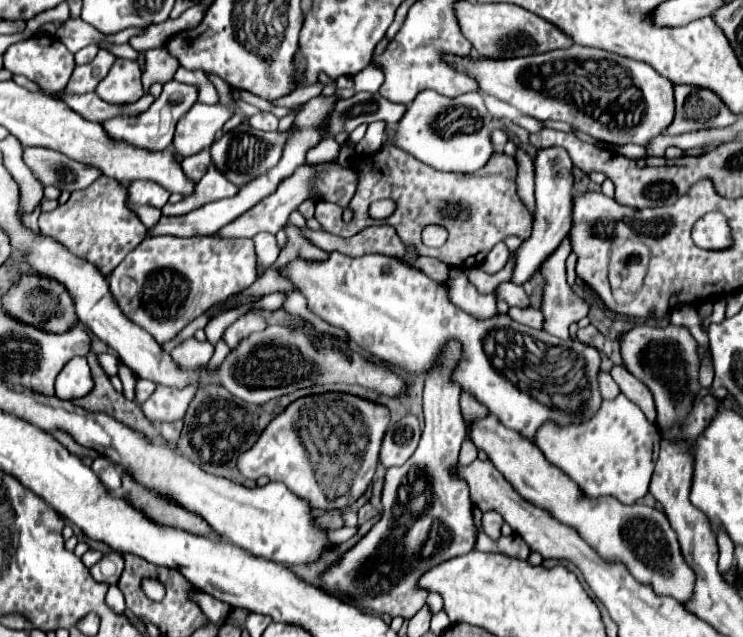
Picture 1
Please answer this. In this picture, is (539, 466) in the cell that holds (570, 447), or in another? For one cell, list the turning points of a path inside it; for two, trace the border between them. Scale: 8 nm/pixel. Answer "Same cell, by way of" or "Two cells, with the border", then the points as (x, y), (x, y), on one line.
Two cells, with the border (532, 440), (541, 450), (541, 453), (544, 453), (545, 459), (551, 465), (559, 468), (565, 475), (568, 475), (570, 480), (573, 480), (579, 489)

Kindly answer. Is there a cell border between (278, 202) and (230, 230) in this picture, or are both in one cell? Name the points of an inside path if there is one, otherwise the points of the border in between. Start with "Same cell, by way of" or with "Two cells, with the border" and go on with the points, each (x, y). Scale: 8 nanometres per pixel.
Same cell, by way of (254, 221)

